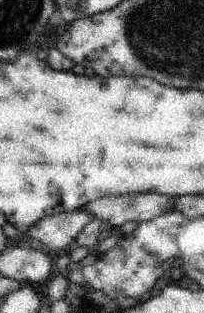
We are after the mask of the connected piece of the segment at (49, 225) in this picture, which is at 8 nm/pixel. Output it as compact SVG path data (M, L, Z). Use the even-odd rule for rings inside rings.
M82 209L56 213L38 220L25 234L40 241L46 254L58 254L68 250L91 219L92 214Z

